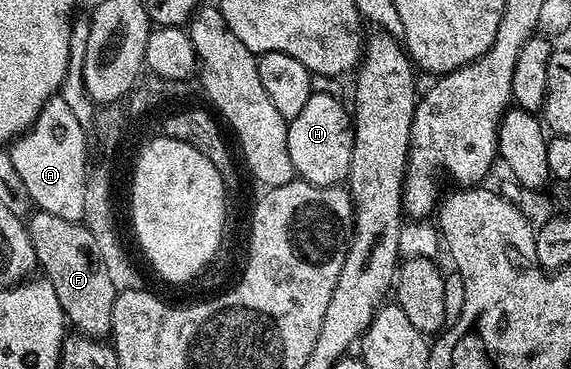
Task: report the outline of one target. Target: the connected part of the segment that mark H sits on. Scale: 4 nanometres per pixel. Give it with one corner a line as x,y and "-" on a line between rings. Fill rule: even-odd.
320,90
313,91
298,118
288,121
290,162
294,162
296,176
318,186
339,185
350,170
353,123
349,109
348,112
344,109
338,97

